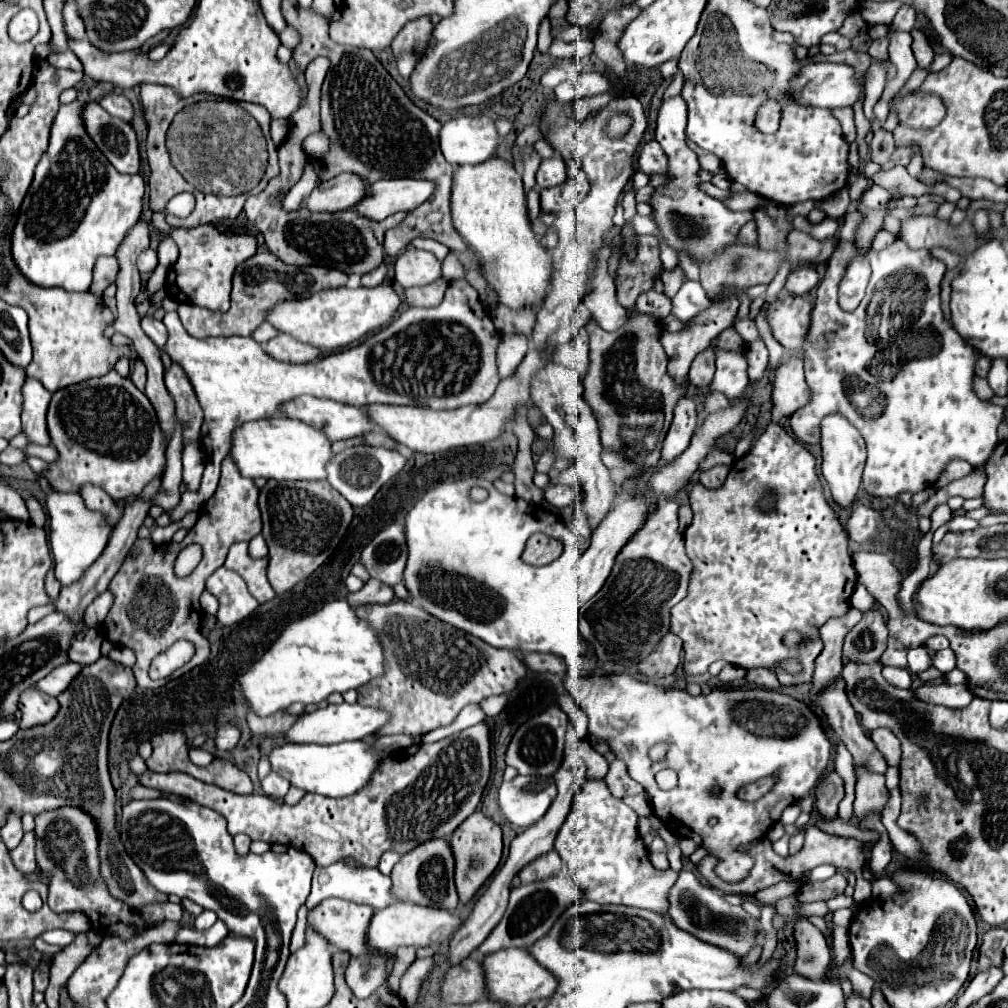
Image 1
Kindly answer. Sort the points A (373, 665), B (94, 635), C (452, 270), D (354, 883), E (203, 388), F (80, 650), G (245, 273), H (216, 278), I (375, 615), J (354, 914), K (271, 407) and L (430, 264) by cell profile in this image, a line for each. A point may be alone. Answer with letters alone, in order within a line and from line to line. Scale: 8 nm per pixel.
A
B F
C
D
E K
G
H
I
J
L

